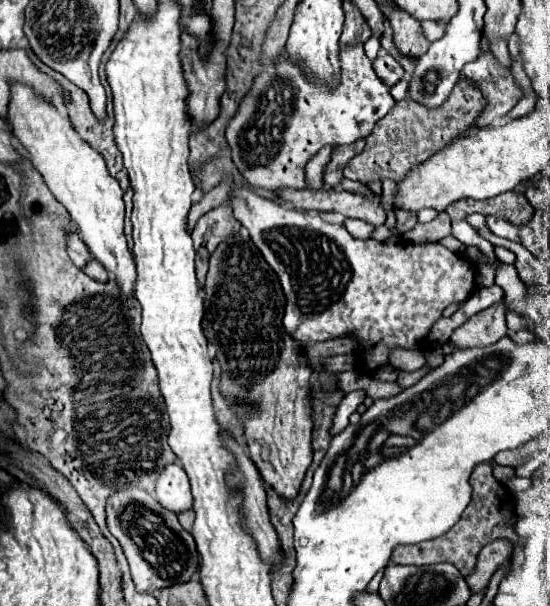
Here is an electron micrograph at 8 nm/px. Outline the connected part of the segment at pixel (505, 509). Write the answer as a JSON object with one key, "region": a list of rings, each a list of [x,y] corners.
{"region":[[[479,464],[471,472],[469,484],[473,488],[473,496],[471,496],[471,502],[465,508],[461,520],[441,538],[419,542],[415,546],[409,544],[409,546],[395,548],[393,554],[391,554],[393,564],[417,564],[417,566],[421,566],[421,564],[449,562],[449,564],[457,566],[463,576],[467,576],[467,574],[473,572],[473,566],[477,562],[477,554],[485,544],[489,544],[489,542],[493,542],[497,538],[507,538],[511,542],[519,540],[517,534],[513,532],[513,524],[517,520],[513,496],[511,496],[511,502],[509,502],[509,496],[507,496],[509,490],[501,482],[495,480],[495,476],[491,472],[491,464]]]}

